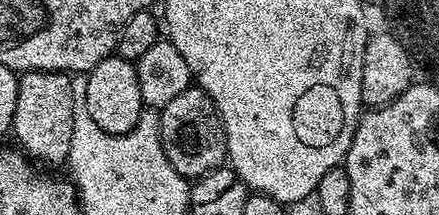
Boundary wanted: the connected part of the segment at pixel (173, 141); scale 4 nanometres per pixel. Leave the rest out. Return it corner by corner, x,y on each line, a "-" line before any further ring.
191,86
184,90
184,94
172,98
172,102
168,102
168,106
160,110
157,121
162,135
164,154
168,154
172,170
176,170
176,174
180,174
188,182
204,178
212,174
212,170
227,163
226,131
212,98
208,98
203,88

